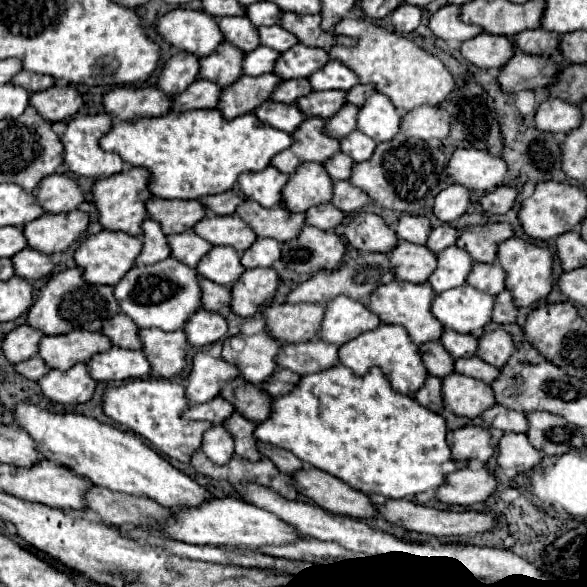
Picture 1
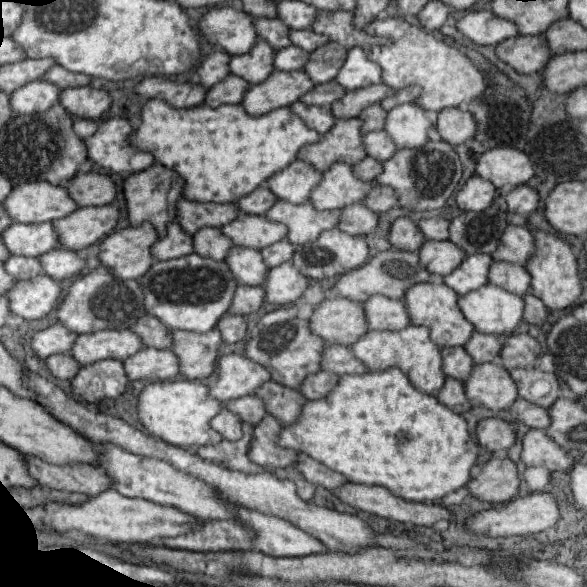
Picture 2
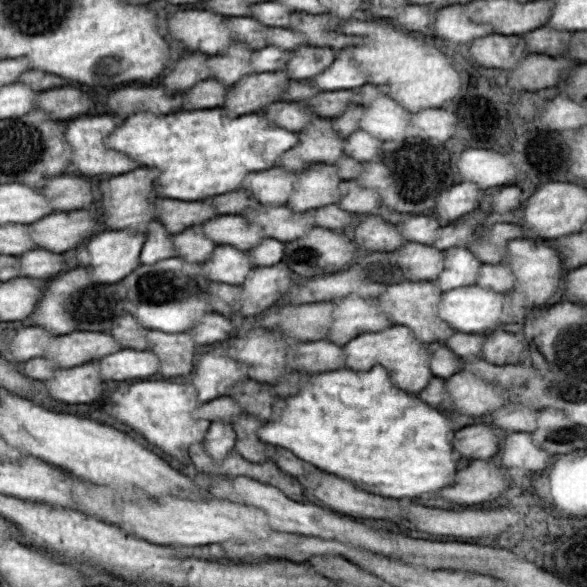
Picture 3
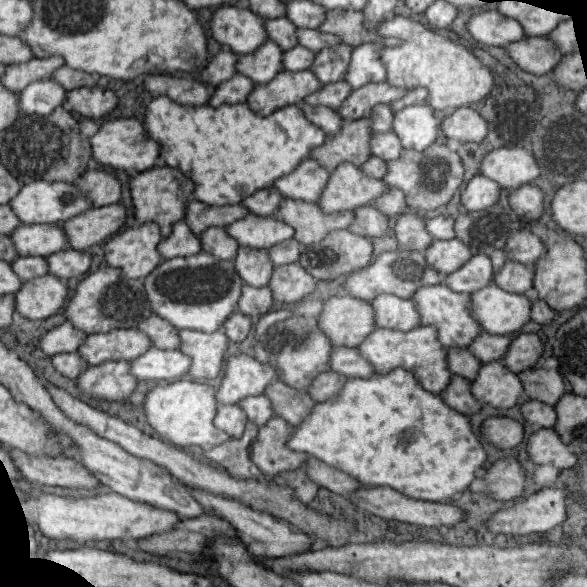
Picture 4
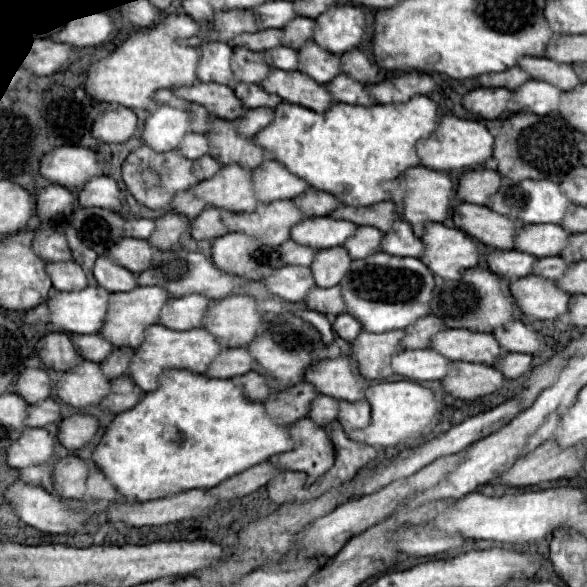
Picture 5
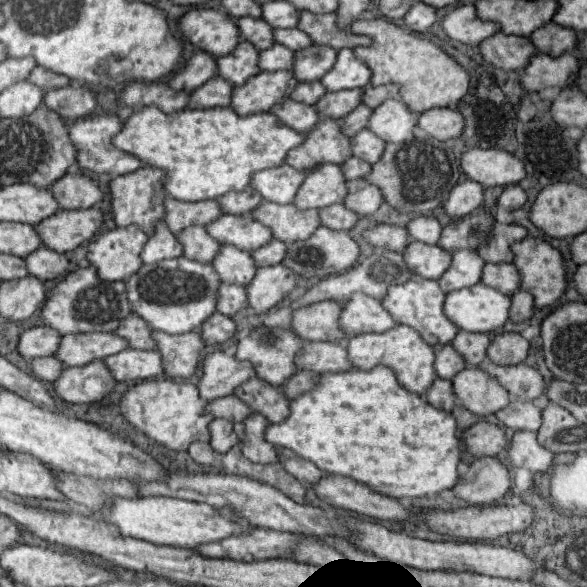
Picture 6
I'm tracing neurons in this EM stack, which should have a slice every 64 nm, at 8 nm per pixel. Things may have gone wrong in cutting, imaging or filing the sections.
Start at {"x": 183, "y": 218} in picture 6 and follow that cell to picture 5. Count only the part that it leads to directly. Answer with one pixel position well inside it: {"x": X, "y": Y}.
{"x": 381, "y": 216}

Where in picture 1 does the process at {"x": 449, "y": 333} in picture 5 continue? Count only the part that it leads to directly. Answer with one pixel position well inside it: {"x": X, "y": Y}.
{"x": 62, "y": 353}

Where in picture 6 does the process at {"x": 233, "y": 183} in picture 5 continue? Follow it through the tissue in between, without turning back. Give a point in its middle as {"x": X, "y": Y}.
{"x": 324, "y": 185}

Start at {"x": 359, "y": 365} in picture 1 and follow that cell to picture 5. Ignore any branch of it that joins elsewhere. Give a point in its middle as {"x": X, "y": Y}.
{"x": 162, "y": 349}

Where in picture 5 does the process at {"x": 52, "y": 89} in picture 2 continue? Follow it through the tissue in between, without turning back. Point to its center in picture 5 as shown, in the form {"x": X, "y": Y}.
{"x": 533, "y": 97}

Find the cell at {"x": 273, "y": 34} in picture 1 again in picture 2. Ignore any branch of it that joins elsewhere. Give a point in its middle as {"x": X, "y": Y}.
{"x": 306, "y": 40}

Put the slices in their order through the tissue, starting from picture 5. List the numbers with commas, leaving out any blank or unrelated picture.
5, 4, 2, 6, 3, 1

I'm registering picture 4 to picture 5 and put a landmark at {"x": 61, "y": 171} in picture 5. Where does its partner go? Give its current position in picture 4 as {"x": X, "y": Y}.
{"x": 525, "y": 171}

